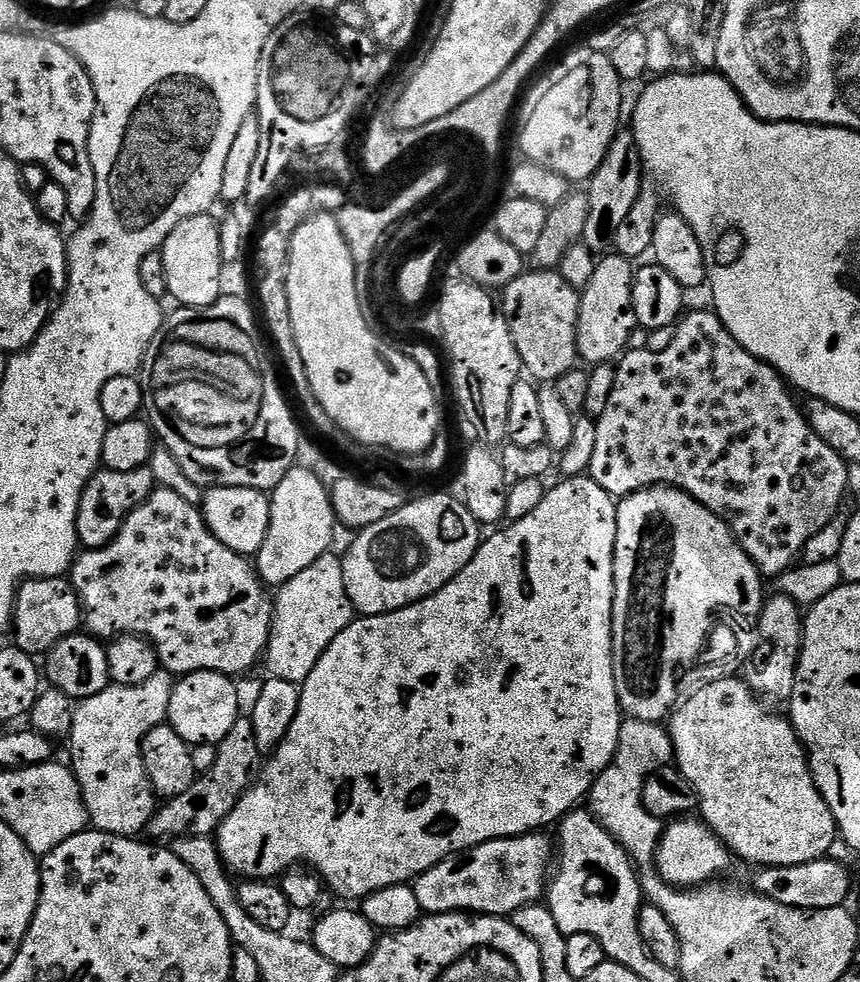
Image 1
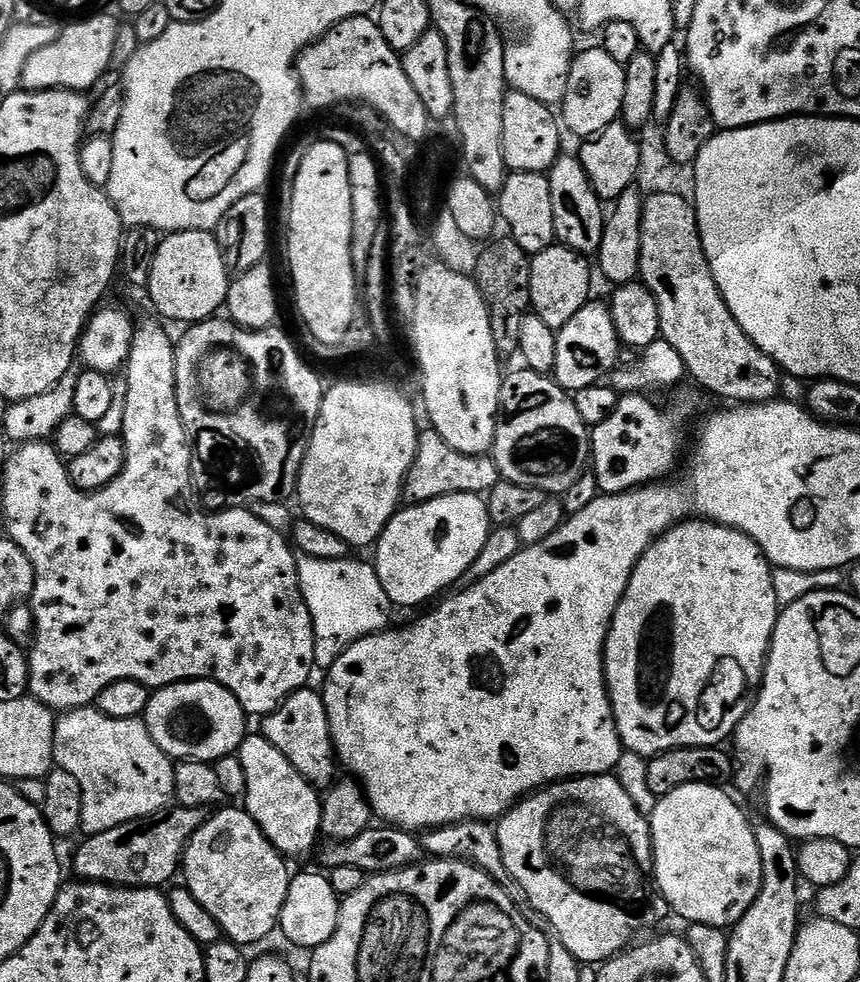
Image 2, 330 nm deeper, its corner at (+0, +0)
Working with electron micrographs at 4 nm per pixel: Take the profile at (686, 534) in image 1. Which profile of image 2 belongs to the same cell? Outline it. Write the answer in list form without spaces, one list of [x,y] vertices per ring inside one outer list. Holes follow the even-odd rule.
[[[691,519],[683,524],[675,524],[667,529],[640,556],[640,561],[630,574],[626,594],[622,594],[618,610],[608,627],[608,640],[604,643],[604,678],[608,685],[608,699],[612,701],[612,717],[616,720],[616,732],[621,745],[629,752],[651,758],[661,756],[675,748],[714,748],[723,745],[724,739],[731,737],[742,722],[742,718],[752,708],[757,692],[764,679],[764,662],[768,658],[768,647],[772,645],[772,635],[776,620],[780,617],[782,605],[774,598],[773,567],[762,554],[762,550],[749,536],[724,524],[713,524],[709,520]]]

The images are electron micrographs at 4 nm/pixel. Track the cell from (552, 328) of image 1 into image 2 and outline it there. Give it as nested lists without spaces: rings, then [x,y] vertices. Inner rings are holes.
[[[557,242],[551,248],[542,250],[537,256],[531,257],[532,269],[530,270],[530,298],[532,299],[531,311],[546,326],[559,330],[582,310],[582,306],[589,303],[592,292],[593,265],[589,257],[565,248]],[[588,264],[591,264],[588,265]]]

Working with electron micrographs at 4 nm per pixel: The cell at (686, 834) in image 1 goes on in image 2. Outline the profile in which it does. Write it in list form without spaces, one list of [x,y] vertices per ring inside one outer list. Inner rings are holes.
[[[687,784],[686,786],[678,786],[678,790],[674,790],[670,794],[659,797],[656,801],[656,809],[652,812],[650,823],[652,825],[652,863],[654,865],[654,883],[663,896],[664,901],[668,904],[669,909],[673,913],[676,912],[688,924],[705,924],[706,926],[714,926],[725,930],[731,929],[742,918],[742,914],[746,914],[746,910],[750,910],[750,906],[754,902],[754,898],[758,898],[758,890],[762,886],[762,857],[758,855],[758,842],[754,838],[753,821],[748,821],[744,817],[744,812],[724,793],[723,787],[715,784]]]

